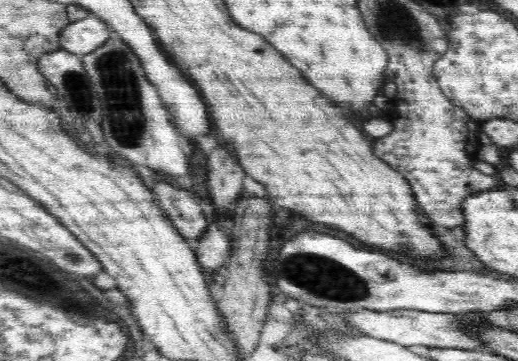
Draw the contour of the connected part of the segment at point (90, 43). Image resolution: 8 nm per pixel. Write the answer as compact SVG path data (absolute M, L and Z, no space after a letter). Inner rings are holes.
M95 18L70 23L60 33L60 49L73 54L89 54L95 52L118 34L107 27L103 21Z

